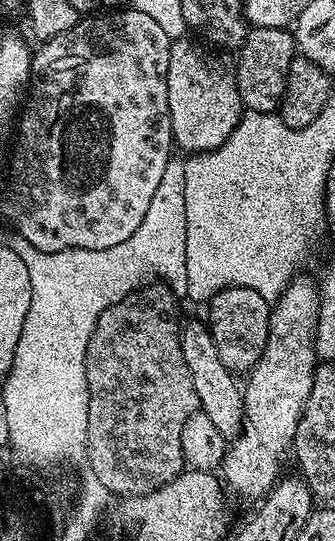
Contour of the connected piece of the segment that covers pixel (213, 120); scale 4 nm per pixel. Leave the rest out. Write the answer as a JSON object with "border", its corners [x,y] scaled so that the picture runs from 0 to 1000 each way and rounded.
{"border":[[[516,74],[496,153],[516,262],[534,274],[540,268],[552,285],[570,287],[648,275],[716,226],[722,196],[696,122],[684,115],[678,120],[651,100],[561,74]]]}

